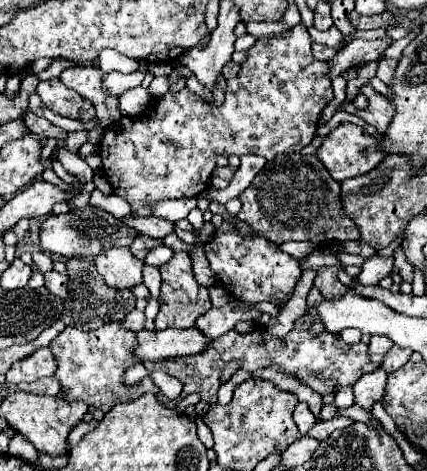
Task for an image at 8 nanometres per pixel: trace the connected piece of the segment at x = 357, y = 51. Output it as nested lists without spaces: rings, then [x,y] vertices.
[[[352,39],[346,43],[334,59],[330,59],[330,71],[326,73],[330,79],[342,75],[346,69],[364,63],[364,61],[374,61],[382,57],[382,51],[392,43],[392,39],[374,39],[374,41],[364,41],[364,39]]]

